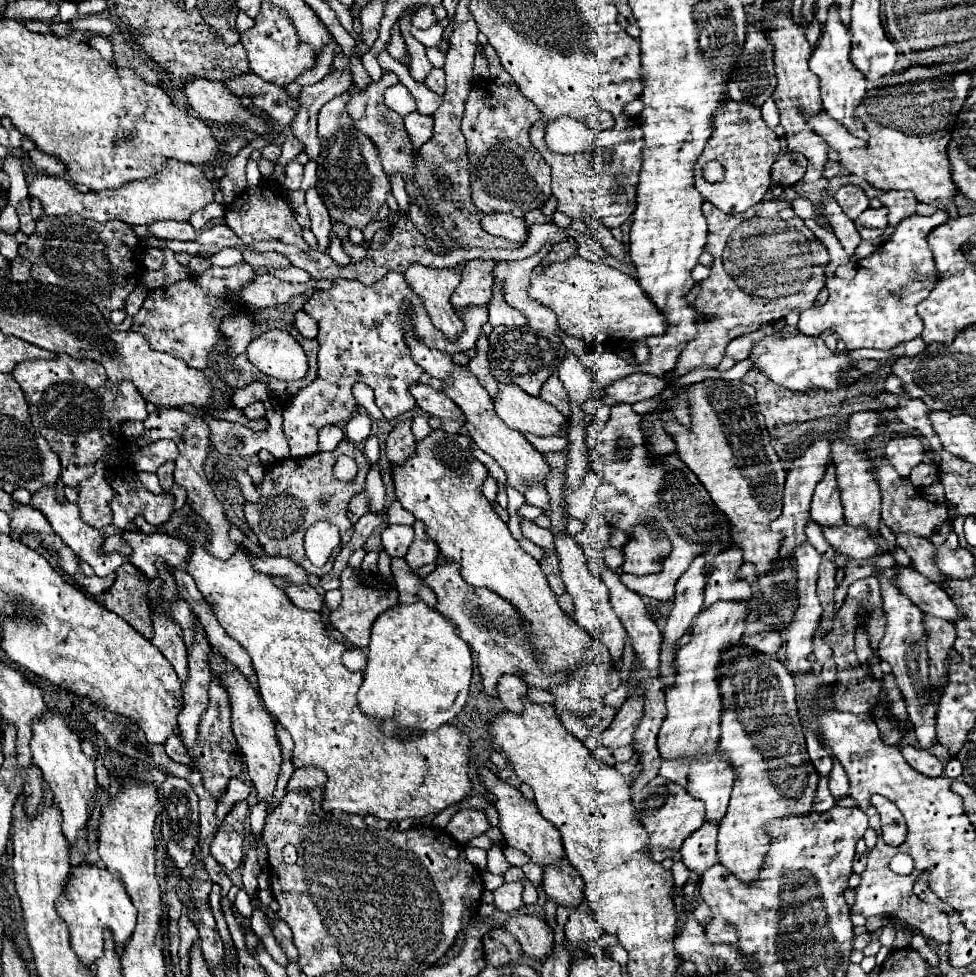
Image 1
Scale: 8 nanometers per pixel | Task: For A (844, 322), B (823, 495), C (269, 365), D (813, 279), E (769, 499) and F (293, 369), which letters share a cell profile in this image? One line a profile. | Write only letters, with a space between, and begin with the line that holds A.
A
B
C F
D
E

